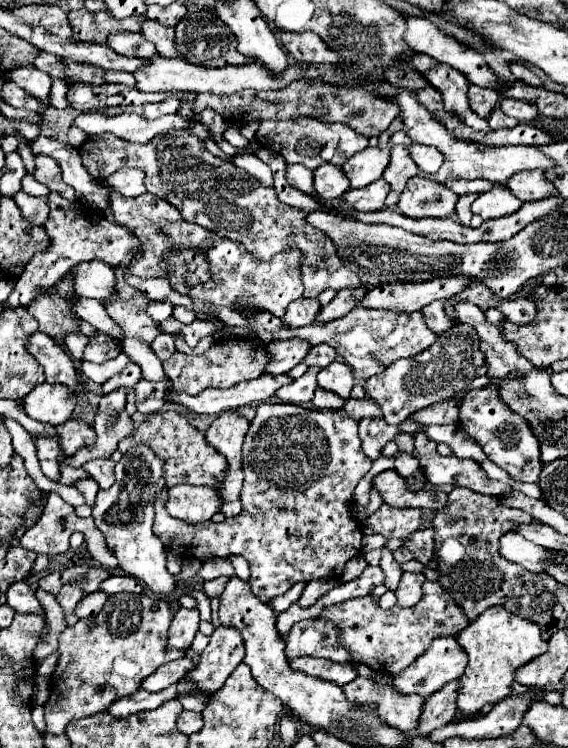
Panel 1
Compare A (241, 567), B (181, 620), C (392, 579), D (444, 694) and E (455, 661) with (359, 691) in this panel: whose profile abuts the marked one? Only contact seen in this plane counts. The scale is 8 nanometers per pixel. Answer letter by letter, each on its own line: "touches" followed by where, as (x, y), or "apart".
A: apart
B: apart
C: apart
D: touches (420, 716)
E: touches (412, 693)

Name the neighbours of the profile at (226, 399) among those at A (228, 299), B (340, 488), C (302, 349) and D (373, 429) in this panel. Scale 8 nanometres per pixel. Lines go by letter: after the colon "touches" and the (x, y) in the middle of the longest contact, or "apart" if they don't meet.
A: apart
B: touches (264, 402)
C: touches (275, 374)
D: apart

